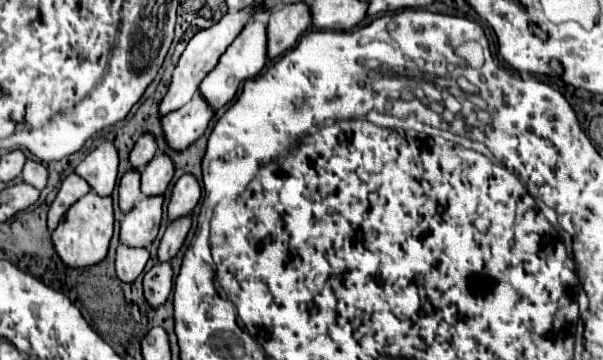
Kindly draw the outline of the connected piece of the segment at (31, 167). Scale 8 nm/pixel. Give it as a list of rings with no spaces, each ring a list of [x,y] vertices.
[[[28,159],[26,165],[24,165],[24,169],[22,169],[22,181],[28,183],[28,185],[32,185],[34,189],[42,191],[46,187],[46,181],[48,181],[48,171],[38,161]]]

